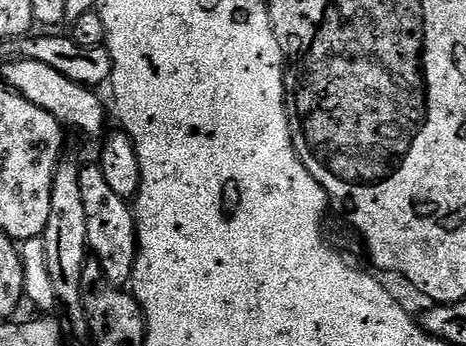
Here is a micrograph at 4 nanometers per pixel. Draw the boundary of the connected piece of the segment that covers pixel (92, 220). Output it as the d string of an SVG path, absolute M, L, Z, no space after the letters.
M87 169L81 175L81 183L84 212L87 214L86 244L89 253L101 264L104 276L112 285L129 287L134 277L134 261L138 255L138 236L134 228L131 203L108 188L108 180L104 180L104 172L100 169Z

